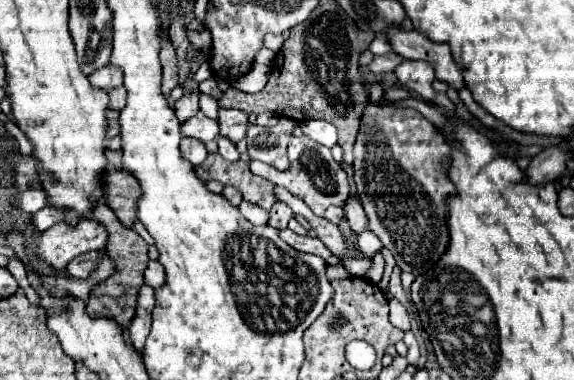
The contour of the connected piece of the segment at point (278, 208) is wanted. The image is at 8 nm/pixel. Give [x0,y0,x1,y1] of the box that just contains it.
[268,202,292,230]

